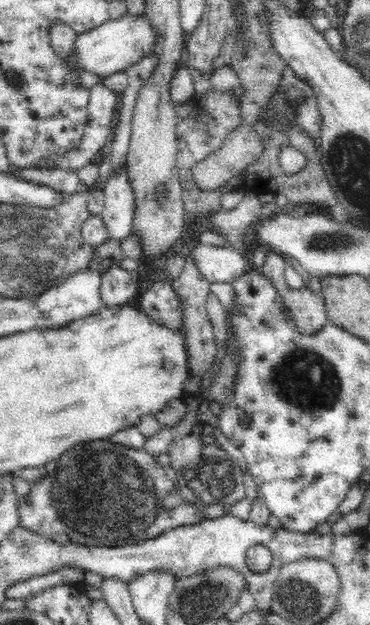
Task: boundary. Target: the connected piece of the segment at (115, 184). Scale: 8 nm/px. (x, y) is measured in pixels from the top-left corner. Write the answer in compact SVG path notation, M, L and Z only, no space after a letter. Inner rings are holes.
M125 168L118 176L110 175L101 189L105 198L104 208L99 216L105 226L105 240L120 242L129 235L133 219L133 192L128 187Z

